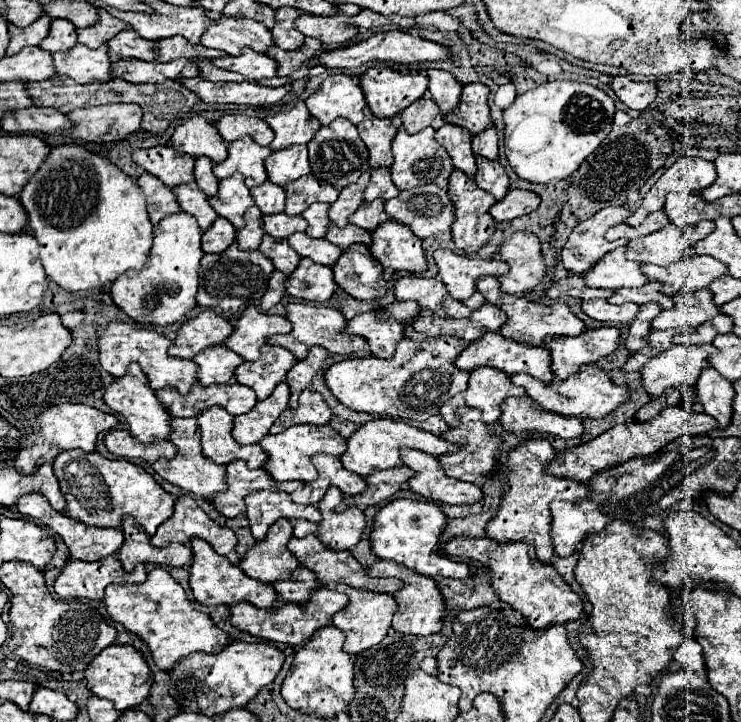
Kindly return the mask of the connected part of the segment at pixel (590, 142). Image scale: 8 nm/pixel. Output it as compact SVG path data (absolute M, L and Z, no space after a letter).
M548 81L538 85L536 89L518 95L516 101L504 109L504 147L510 167L518 173L518 177L534 183L560 181L572 175L580 163L608 137L614 121L614 101L598 87L578 81Z

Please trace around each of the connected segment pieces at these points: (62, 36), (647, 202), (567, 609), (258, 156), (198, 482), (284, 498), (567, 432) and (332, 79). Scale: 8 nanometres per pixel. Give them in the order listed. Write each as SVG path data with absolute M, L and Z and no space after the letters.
M54 19L50 25L48 37L40 43L40 47L50 53L68 51L74 45L76 45L76 27L72 23L68 23L66 19Z
M680 157L666 173L654 183L654 187L642 199L642 205L626 219L628 225L638 227L650 213L664 207L664 197L670 191L684 191L702 195L702 189L716 181L716 167L712 161L700 157Z
M454 537L444 545L444 553L476 559L486 565L490 569L492 587L496 589L498 597L512 605L516 611L520 611L534 629L562 625L578 619L584 613L582 599L570 589L570 585L556 573L552 565L544 565L536 559L528 543L498 543L488 537Z
M240 137L238 141L230 143L228 159L214 167L214 175L218 179L226 179L238 171L246 177L248 187L262 185L268 179L264 161L270 153L270 147L260 147L252 137Z
M174 417L172 419L172 437L170 441L178 447L178 455L174 459L158 459L152 467L154 471L164 477L168 483L172 485L178 485L198 497L204 497L204 499L212 499L214 495L218 493L224 493L228 489L228 483L226 483L226 467L224 465L216 465L208 459L204 459L202 455L202 449L200 449L200 429L198 429L198 421L192 417L192 419L178 419Z
M256 491L246 495L246 515L250 521L250 529L256 541L262 541L268 529L280 519L286 517L290 521L306 519L320 521L322 515L312 505L296 505L288 493L284 491Z
M508 397L502 403L502 427L512 433L550 433L562 439L580 437L584 425L578 417L564 417L542 409L536 401L524 397Z
M338 73L324 79L320 89L306 99L306 107L322 125L328 125L338 117L358 125L364 119L366 99L360 85L356 85L350 75Z

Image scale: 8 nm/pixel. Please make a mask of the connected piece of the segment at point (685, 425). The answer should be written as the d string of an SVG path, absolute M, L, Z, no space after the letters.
M676 405L676 407L668 407L662 409L654 419L650 421L634 421L628 425L614 425L612 429L604 431L602 435L598 435L596 439L582 443L574 449L556 453L556 459L550 461L548 465L548 473L556 475L556 477L566 477L572 481L582 481L588 483L596 473L606 471L610 467L618 467L620 463L626 463L628 459L634 457L652 457L654 453L658 453L662 447L666 447L670 441L682 437L682 435L708 435L710 431L718 429L716 419L712 419L706 413L700 411L692 411L688 407Z

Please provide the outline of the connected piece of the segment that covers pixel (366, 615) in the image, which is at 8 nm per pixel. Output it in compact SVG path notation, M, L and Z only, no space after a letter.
M338 585L336 591L342 591L348 595L350 603L346 609L342 609L340 613L334 615L334 625L338 629L342 629L346 633L346 641L344 641L344 651L350 653L350 655L356 655L360 651L366 651L374 645L378 645L384 635L388 633L390 629L390 623L392 623L392 617L396 613L396 599L394 595L386 595L386 593L374 593L374 591L366 591L366 589L356 589L356 587L350 587L350 585Z

